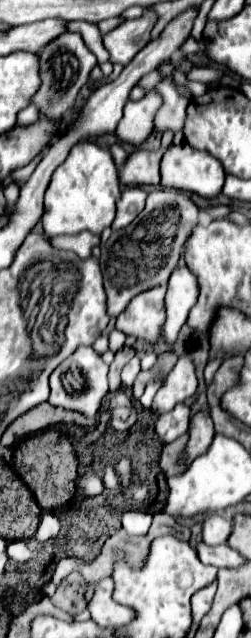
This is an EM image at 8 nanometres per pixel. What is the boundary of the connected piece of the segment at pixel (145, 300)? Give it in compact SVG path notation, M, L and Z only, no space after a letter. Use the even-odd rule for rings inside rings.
M152 287L150 291L144 291L142 295L136 295L126 311L118 315L116 329L124 331L126 335L144 339L148 343L154 343L162 335L162 325L166 319L164 313L164 295L166 287Z

